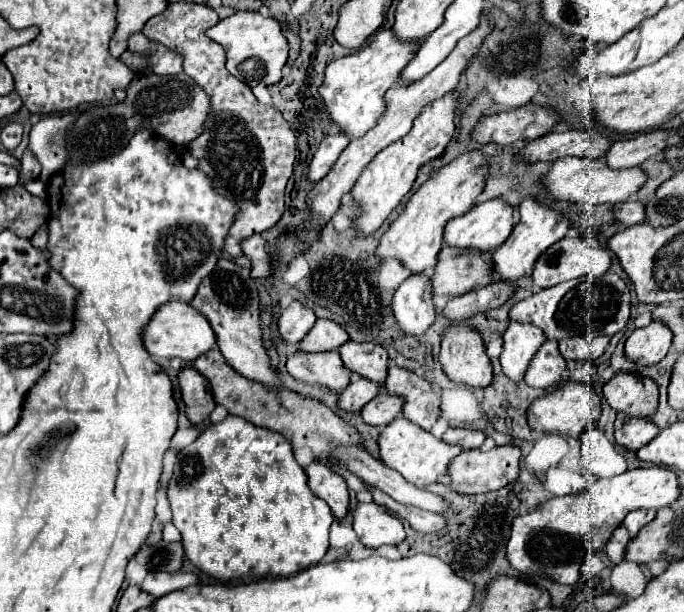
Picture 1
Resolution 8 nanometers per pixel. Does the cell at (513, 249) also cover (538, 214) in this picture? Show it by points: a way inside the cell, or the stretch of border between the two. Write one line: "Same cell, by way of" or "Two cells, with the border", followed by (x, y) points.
Same cell, by way of (525, 244)

